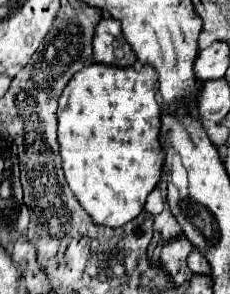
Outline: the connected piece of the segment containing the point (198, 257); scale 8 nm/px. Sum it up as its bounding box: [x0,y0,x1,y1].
[187,249,211,275]

